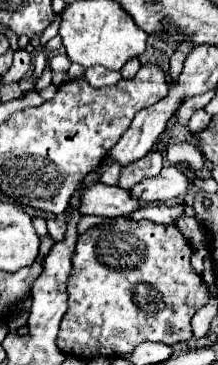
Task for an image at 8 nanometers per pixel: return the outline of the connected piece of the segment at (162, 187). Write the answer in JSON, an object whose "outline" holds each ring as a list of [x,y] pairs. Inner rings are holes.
{"outline":[[[170,165],[170,167],[164,167],[158,177],[154,177],[150,181],[146,179],[146,183],[138,183],[138,187],[132,187],[130,193],[134,197],[138,197],[138,201],[142,201],[142,203],[148,203],[148,201],[162,203],[162,201],[184,195],[190,185],[192,183],[190,183],[188,173],[180,167]]]}

